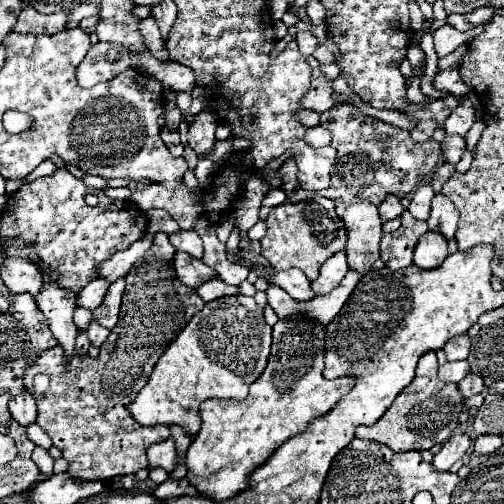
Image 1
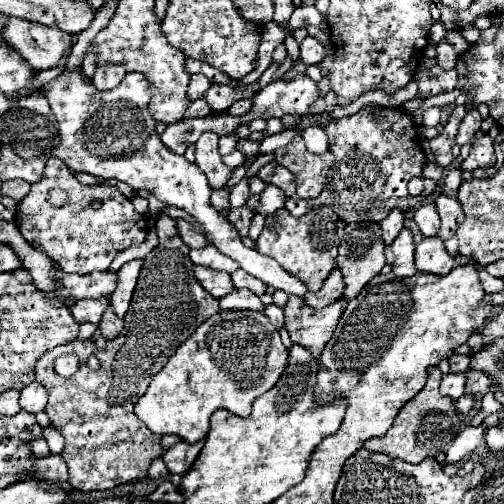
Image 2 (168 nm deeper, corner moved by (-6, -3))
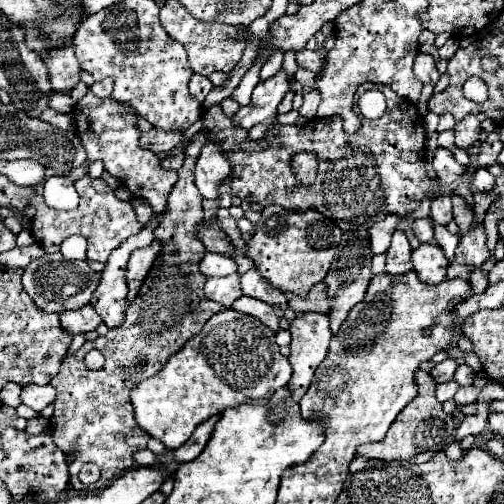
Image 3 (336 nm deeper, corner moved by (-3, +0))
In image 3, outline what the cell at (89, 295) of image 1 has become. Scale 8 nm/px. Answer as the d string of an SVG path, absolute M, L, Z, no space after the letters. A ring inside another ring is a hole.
M85 305L83 309L77 311L65 311L59 315L59 319L61 319L61 329L69 335L89 333L101 325L101 317L97 317L97 311L91 305Z

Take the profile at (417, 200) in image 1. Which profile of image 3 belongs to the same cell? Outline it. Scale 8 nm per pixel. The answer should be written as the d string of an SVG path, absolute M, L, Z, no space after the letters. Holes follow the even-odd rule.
M417 219L413 221L413 233L415 237L421 241L421 243L429 243L433 239L433 225L431 225L431 219Z

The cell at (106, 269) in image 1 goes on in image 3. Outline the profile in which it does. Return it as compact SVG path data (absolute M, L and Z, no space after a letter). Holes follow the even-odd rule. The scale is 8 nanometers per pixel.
M45 253L43 257L31 261L23 271L23 287L35 301L37 309L43 313L63 313L81 309L89 303L93 295L93 285L97 285L99 273L91 271L87 261L65 261L61 253Z

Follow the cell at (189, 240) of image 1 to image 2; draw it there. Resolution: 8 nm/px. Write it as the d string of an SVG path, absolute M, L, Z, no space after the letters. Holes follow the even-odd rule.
M210 244L204 246L204 248L190 250L190 260L194 264L208 266L208 268L214 268L214 270L222 270L222 272L228 272L228 274L238 268L238 264L232 258L228 258L216 246L210 246Z

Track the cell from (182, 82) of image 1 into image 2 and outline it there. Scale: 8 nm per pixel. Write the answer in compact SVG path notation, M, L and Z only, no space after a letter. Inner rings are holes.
M194 74L194 76L190 76L190 84L188 84L188 90L186 90L186 96L188 96L188 100L202 98L208 88L210 88L210 80L204 74Z

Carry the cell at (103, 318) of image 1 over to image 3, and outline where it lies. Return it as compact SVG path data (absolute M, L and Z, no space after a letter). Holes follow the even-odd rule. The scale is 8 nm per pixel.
M155 239L149 247L145 247L145 249L137 249L137 251L131 255L131 259L129 259L129 263L127 263L129 303L137 297L139 289L141 289L141 285L143 285L143 281L145 281L147 273L149 273L149 269L153 267L155 259L161 255L161 249L163 249L161 241L157 241L157 239Z

